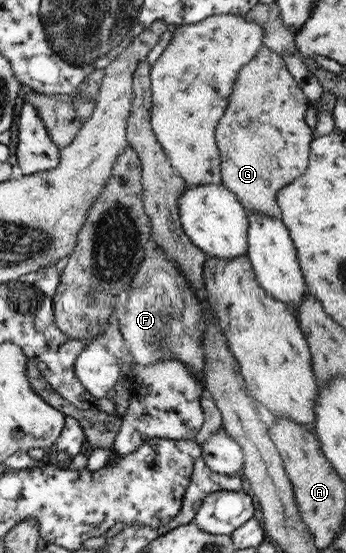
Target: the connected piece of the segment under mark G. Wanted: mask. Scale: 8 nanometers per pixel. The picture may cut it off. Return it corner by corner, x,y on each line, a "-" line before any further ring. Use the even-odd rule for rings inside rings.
262,45
254,55
254,59
238,71
232,93
228,97
228,105
215,131
218,151
220,151
221,183
234,193
246,210
250,209
254,213
266,217
278,217
278,219
281,219
282,214
276,199
277,193
282,187
298,179
307,169
310,143
315,138
305,120
310,106
309,100
292,77
287,62
280,54

